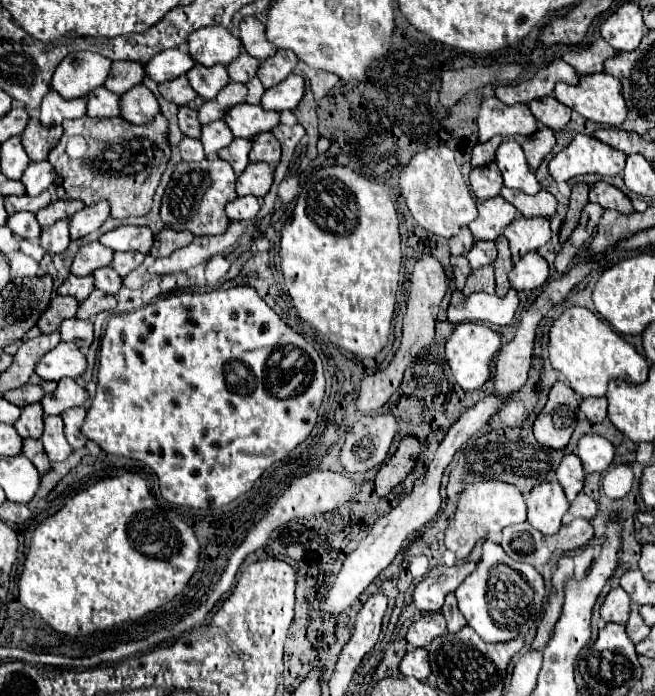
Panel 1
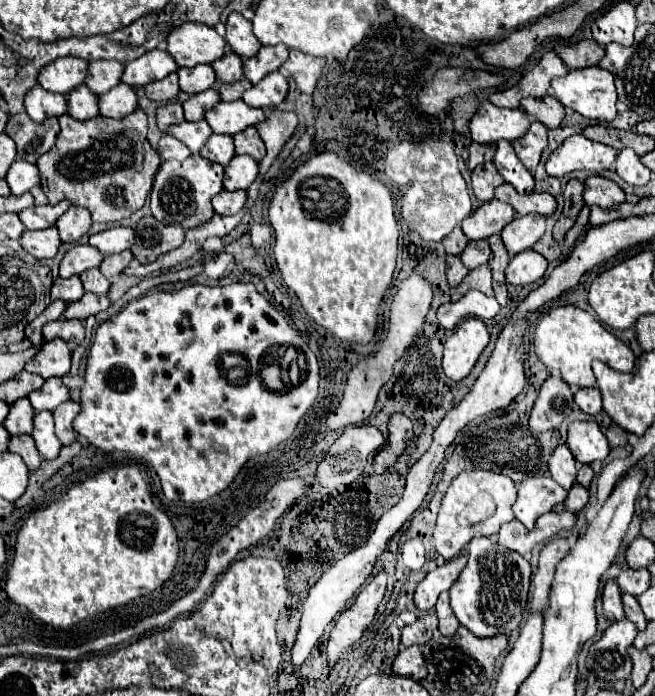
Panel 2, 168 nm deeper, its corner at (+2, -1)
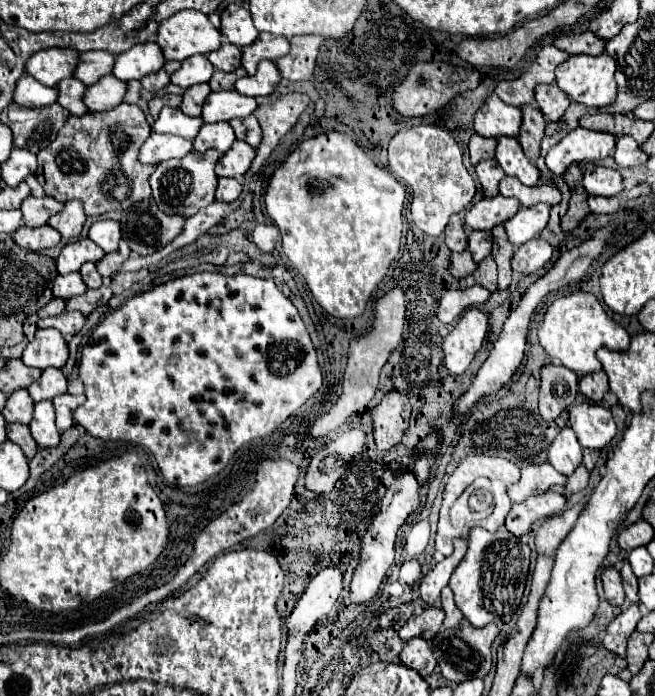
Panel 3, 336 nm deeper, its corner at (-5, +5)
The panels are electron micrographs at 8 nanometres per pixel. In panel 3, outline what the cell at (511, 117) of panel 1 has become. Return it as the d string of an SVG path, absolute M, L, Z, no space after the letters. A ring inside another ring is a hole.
M490 94L474 116L474 130L484 138L518 136L520 124L522 124L520 108L508 106L496 94Z

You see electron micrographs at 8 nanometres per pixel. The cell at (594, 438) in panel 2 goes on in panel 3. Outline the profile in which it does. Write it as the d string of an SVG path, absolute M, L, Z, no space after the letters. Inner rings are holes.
M582 402L570 408L568 424L574 428L578 442L590 450L602 450L616 436L616 424L610 410L600 404Z

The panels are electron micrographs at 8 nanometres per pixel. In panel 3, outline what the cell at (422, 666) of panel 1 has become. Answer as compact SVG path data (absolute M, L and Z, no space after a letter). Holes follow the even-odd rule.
M410 638L400 652L400 660L404 666L414 668L420 676L432 674L432 670L436 666L432 648L428 646L428 642L424 638Z

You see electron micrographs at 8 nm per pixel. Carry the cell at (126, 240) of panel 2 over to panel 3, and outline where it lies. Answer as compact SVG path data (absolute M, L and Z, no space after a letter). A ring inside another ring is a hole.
M98 220L90 226L88 230L88 238L100 246L104 252L110 252L110 250L116 250L118 248L118 242L120 242L120 226L118 222L114 220Z

